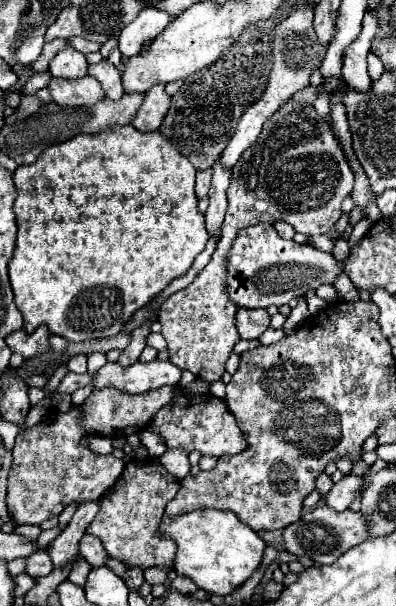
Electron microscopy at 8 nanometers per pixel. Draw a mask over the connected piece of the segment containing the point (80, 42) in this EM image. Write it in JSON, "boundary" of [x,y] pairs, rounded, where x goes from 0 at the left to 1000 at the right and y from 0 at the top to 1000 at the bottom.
{"boundary":[[[192,63],[192,66],[172,66],[197,86],[207,86],[207,89],[227,89],[227,86],[247,86],[253,83],[253,76],[258,73],[247,73],[247,69],[222,69],[222,66],[212,66],[212,63]]]}

